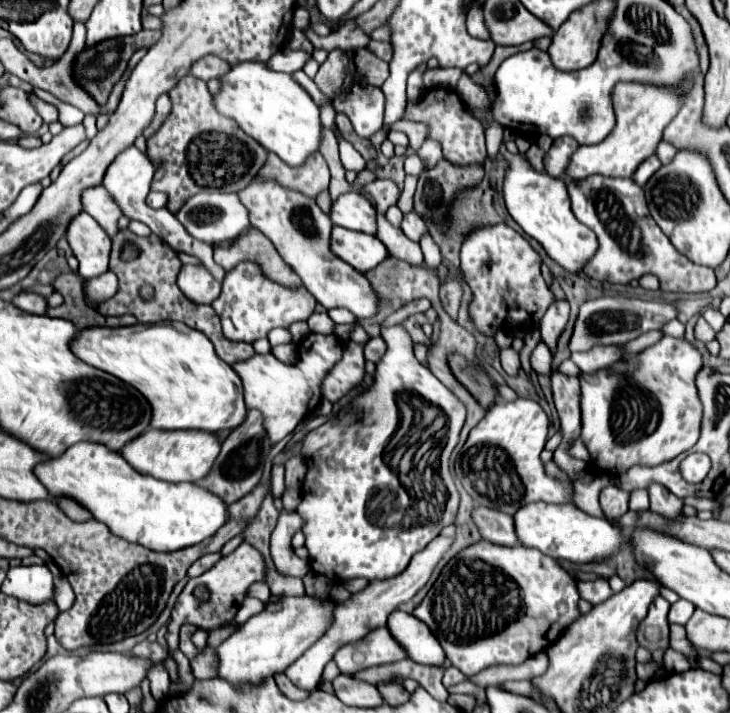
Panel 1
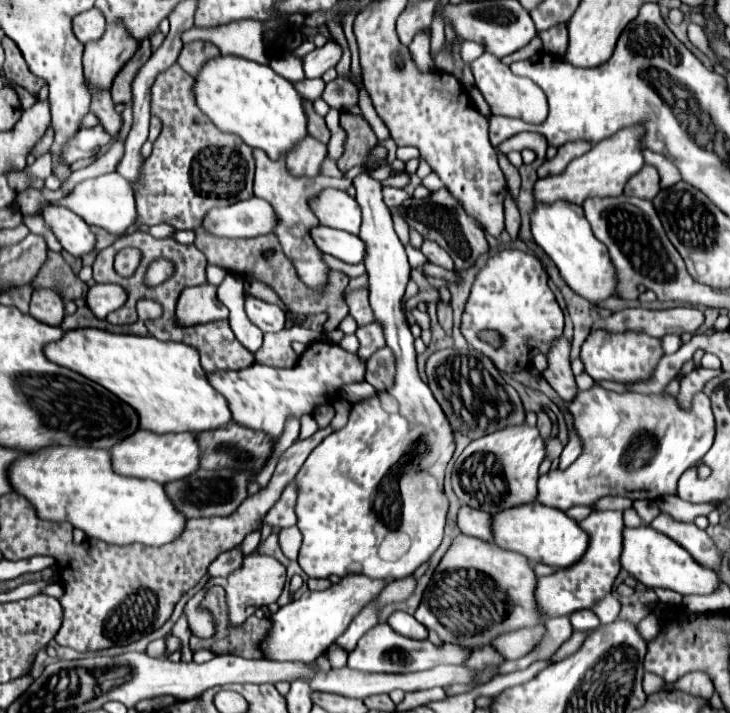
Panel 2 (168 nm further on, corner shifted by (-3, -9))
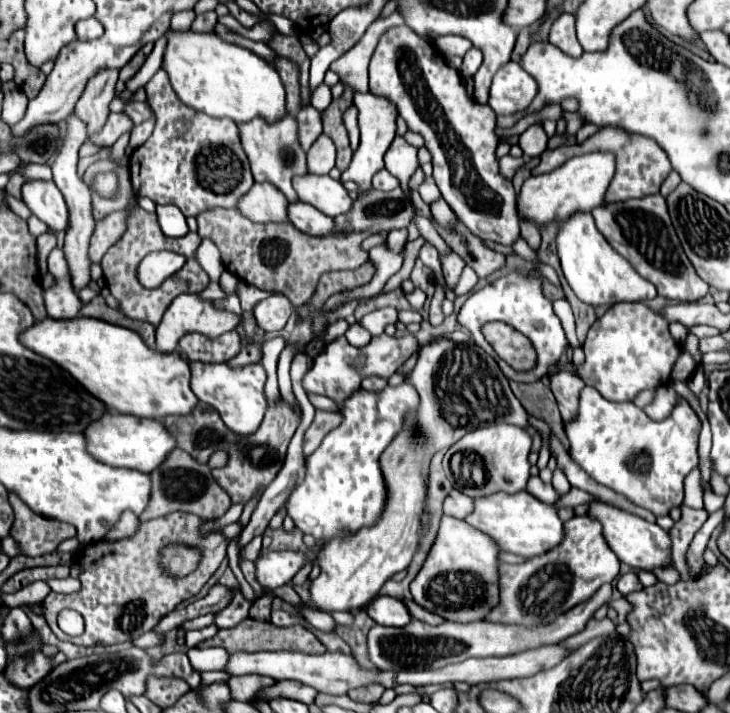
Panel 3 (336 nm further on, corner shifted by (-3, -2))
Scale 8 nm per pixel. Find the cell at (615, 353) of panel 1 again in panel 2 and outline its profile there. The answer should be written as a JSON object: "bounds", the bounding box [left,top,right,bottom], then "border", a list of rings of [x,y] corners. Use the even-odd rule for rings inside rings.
{"bounds":[581,328,663,384],"border":[[[599,328],[587,336],[581,348],[581,360],[585,364],[585,370],[597,382],[599,380],[613,380],[619,384],[643,382],[647,380],[647,376],[651,376],[651,372],[655,372],[655,364],[661,360],[661,356],[663,356],[661,338],[655,340],[645,332],[603,332],[603,328]]]}

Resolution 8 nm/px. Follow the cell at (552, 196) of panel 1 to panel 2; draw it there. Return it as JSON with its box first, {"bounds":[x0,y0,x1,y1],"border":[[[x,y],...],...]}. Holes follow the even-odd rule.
{"bounds":[531,202,615,304],"border":[[[555,202],[555,204],[535,204],[535,210],[531,212],[531,230],[535,242],[547,252],[547,256],[555,262],[555,266],[561,272],[561,278],[567,282],[567,286],[579,294],[581,298],[599,304],[615,294],[615,266],[611,264],[611,258],[607,256],[605,244],[601,244],[587,224],[587,218],[583,216],[583,208],[569,204],[569,202]]]}

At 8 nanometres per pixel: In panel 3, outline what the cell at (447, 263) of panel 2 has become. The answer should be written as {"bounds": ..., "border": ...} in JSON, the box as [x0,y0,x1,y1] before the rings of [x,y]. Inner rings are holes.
{"bounds":[439,251,465,289],"border":[[[449,251],[445,255],[439,255],[439,259],[441,259],[443,273],[445,273],[445,281],[453,289],[455,283],[459,281],[459,275],[461,275],[463,267],[465,267],[465,261],[457,253],[453,253],[453,251]]]}

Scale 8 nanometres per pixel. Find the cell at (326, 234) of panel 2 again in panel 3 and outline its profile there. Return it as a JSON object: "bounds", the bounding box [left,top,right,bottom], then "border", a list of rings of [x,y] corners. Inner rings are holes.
{"bounds":[289,201,337,237],"border":[[[297,201],[297,203],[291,203],[289,205],[289,217],[291,217],[291,223],[311,235],[311,237],[327,237],[327,235],[335,235],[337,229],[335,229],[335,221],[323,213],[319,213],[315,207],[303,203],[303,201]]]}

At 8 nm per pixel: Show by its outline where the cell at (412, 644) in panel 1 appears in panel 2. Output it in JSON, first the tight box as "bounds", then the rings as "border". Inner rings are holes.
{"bounds":[387,610,427,640],"border":[[[401,610],[393,612],[389,618],[387,618],[387,624],[401,636],[407,636],[407,638],[415,638],[415,640],[425,640],[427,638],[427,630],[423,624],[419,624],[411,614],[405,614]]]}

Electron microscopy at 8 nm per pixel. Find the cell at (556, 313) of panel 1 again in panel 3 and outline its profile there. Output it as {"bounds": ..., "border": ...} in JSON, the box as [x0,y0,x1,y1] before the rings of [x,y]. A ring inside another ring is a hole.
{"bounds":[551,373,585,421],"border":[[[559,373],[551,377],[551,391],[559,403],[559,411],[563,415],[563,421],[571,421],[575,417],[575,409],[579,405],[579,393],[585,387],[585,383],[569,373]]]}

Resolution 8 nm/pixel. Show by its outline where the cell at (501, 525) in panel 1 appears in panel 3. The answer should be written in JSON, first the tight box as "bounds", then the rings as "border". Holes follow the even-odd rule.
{"bounds":[443,489,473,519],"border":[[[453,489],[451,495],[443,503],[443,511],[445,511],[445,515],[451,515],[455,519],[465,519],[467,515],[473,513],[473,499],[469,499],[467,495]]]}

